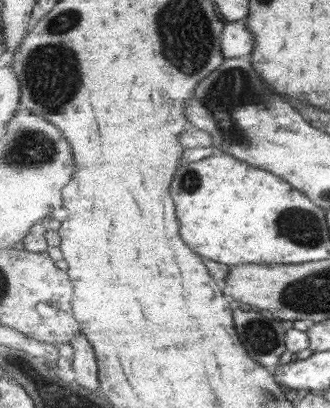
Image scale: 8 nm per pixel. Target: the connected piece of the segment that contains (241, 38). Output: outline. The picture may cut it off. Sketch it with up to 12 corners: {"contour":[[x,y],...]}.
{"contour":[[246,20],[228,22],[222,53],[250,57],[256,36]]}

